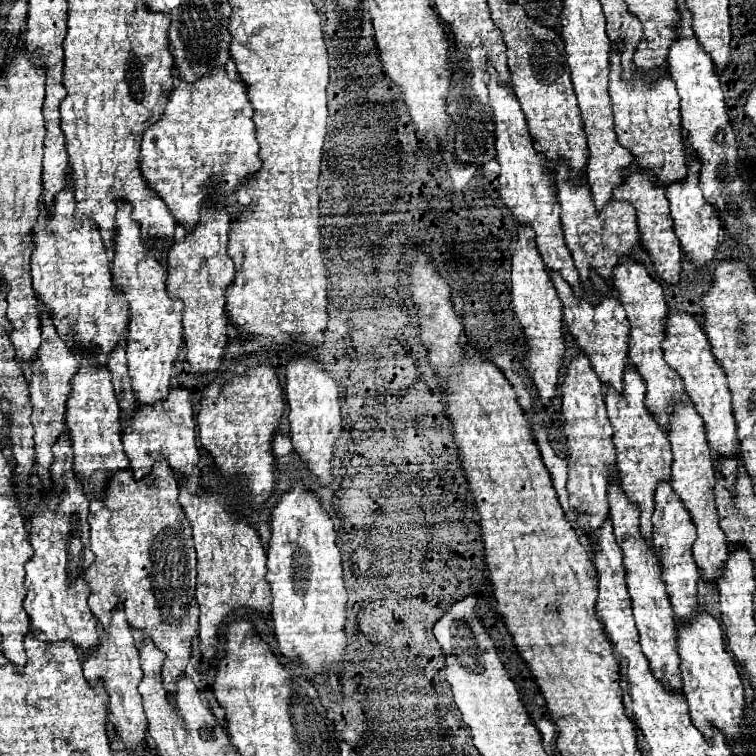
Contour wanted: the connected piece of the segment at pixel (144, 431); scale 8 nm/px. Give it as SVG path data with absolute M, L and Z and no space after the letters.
M178 383L170 387L170 395L164 401L138 407L132 417L122 421L122 443L124 453L130 459L130 469L134 477L144 477L150 471L150 465L158 461L158 457L170 461L170 467L176 473L188 477L190 489L198 487L198 441L196 441L196 423L194 409L190 403L190 391Z

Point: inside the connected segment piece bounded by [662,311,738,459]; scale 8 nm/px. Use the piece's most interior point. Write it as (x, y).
(686, 348)

